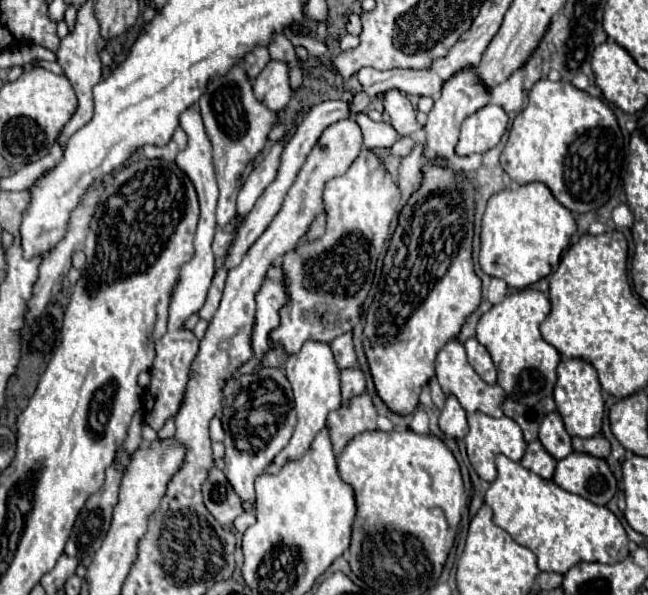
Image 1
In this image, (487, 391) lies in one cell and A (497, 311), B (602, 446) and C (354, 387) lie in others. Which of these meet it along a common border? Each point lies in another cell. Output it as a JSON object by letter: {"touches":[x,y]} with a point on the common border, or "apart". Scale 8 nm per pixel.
{"A":{"touches":[502,389]},"B":"apart","C":"apart"}

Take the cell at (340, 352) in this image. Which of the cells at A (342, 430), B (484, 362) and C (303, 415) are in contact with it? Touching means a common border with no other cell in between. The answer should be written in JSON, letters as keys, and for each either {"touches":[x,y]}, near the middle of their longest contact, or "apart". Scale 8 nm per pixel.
{"A":"apart","B":"apart","C":{"touches":[334,358]}}

